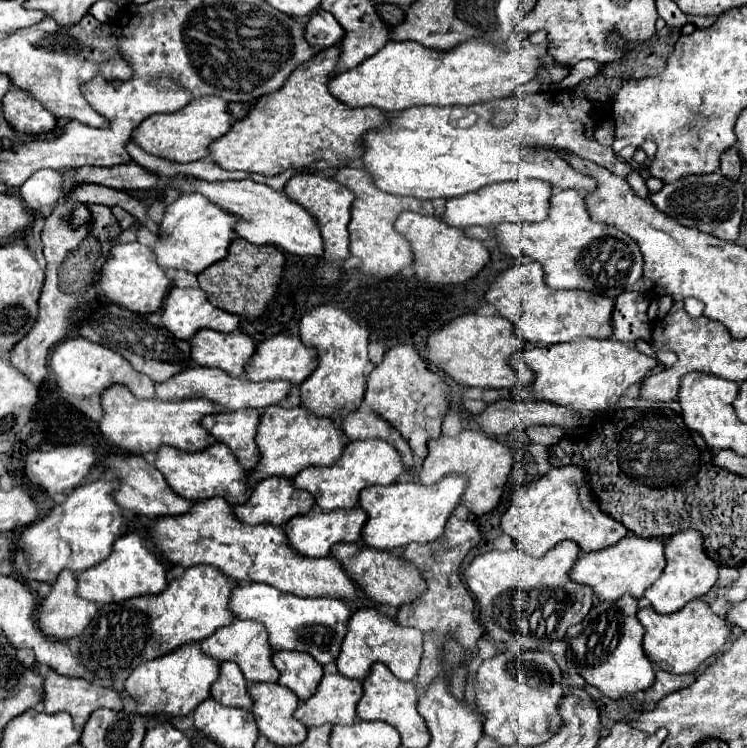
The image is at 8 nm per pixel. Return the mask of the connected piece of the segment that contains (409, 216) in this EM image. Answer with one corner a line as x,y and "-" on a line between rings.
404,211
396,223
396,231
404,235
404,239
410,243
414,253
414,273
420,281
432,283
436,287
442,285
458,285
468,279
472,279
490,259
488,249
482,245
482,241
468,239
462,229
448,227
440,217
426,217
420,213

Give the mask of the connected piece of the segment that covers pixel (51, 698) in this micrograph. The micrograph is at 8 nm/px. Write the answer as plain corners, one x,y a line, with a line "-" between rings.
52,669
46,673
44,689
46,689
46,697
44,697
46,713
68,711
78,731
82,731
92,711
102,707
112,711
122,709
122,699
116,691
104,689
102,685
92,685
80,677
60,675

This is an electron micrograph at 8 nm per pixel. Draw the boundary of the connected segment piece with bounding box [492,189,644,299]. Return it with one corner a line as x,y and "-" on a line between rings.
564,189
550,197
550,211
544,221
540,223
502,223
500,227
494,227
492,233
502,253
508,253
512,257
526,255
538,261
544,269
544,281
552,289
584,289
584,291
592,291
592,293
608,295
610,299
616,299
620,293
630,291
632,285
642,277
644,257
640,249
636,247
636,241
624,235
622,231
618,231
616,227
594,223
586,211
584,197
574,189

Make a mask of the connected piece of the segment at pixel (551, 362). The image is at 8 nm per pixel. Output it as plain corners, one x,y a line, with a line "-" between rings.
584,339
540,349
522,349
510,359
510,365
518,375
524,369
534,373
534,381
530,383
532,401
546,401
584,413
612,409
630,385
642,381
654,369
656,359
642,355
634,345
616,339

